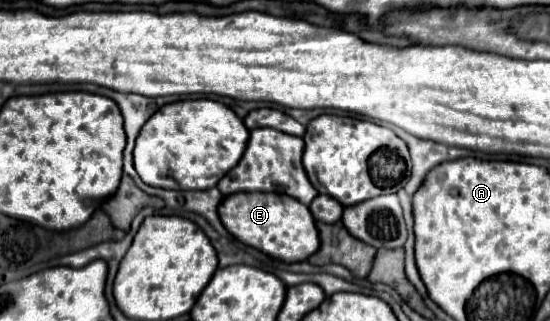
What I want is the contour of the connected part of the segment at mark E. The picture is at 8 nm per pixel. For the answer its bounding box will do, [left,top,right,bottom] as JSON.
[219,192,319,262]

